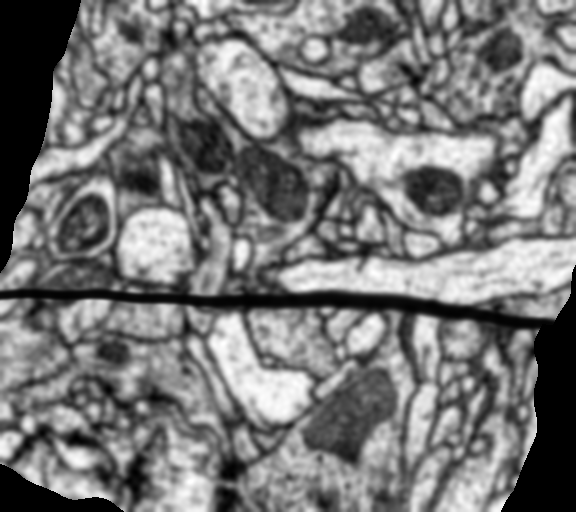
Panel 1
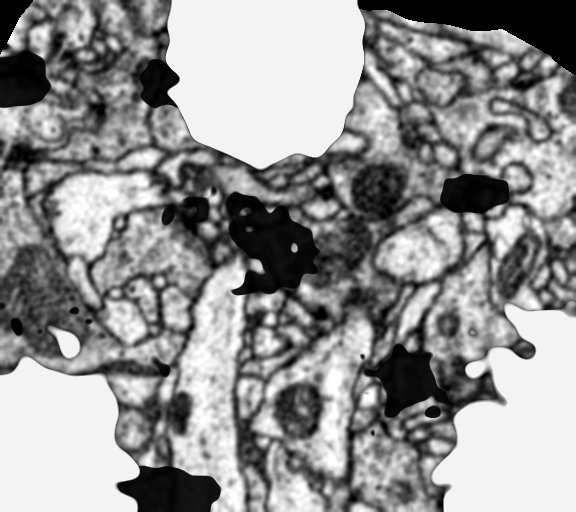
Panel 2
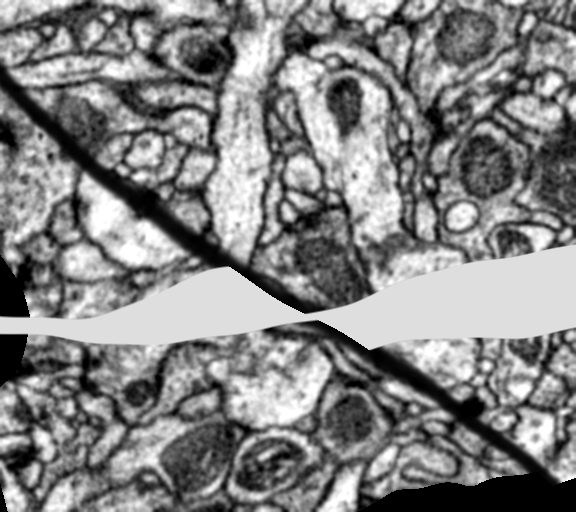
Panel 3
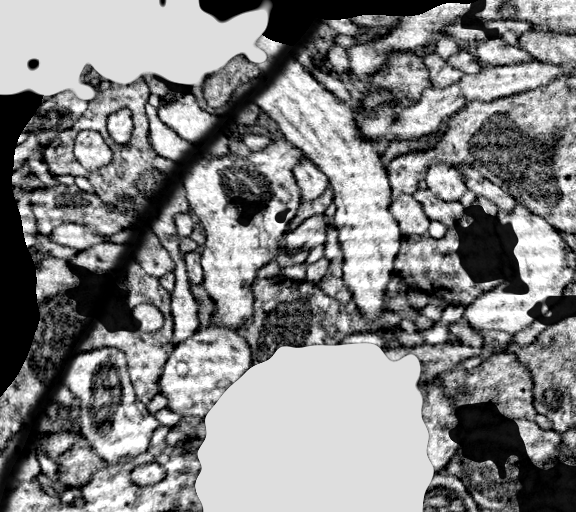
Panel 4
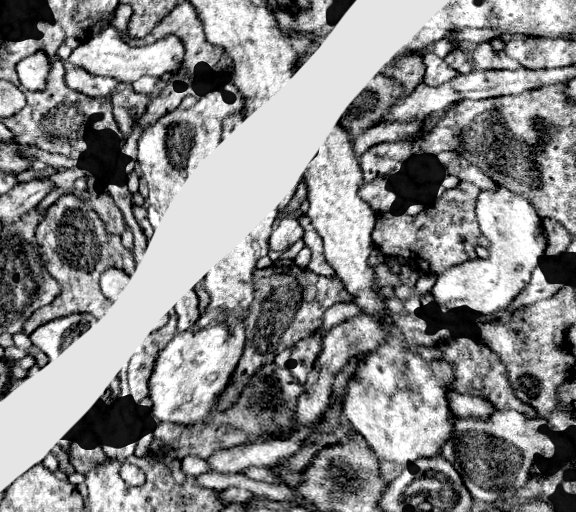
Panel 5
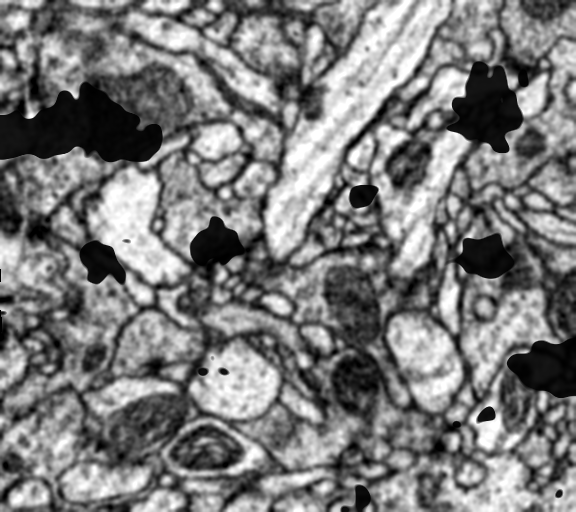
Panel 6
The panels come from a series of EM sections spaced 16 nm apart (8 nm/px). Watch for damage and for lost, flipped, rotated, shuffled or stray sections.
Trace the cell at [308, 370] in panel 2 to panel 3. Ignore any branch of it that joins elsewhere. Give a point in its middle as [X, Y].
[345, 117]

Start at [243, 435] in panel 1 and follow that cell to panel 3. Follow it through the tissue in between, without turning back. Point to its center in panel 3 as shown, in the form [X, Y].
[43, 249]

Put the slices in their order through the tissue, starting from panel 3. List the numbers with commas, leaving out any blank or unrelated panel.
3, 5, 4, 1, 6, 2

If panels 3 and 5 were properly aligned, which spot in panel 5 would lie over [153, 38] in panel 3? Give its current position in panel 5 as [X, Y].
[404, 79]

